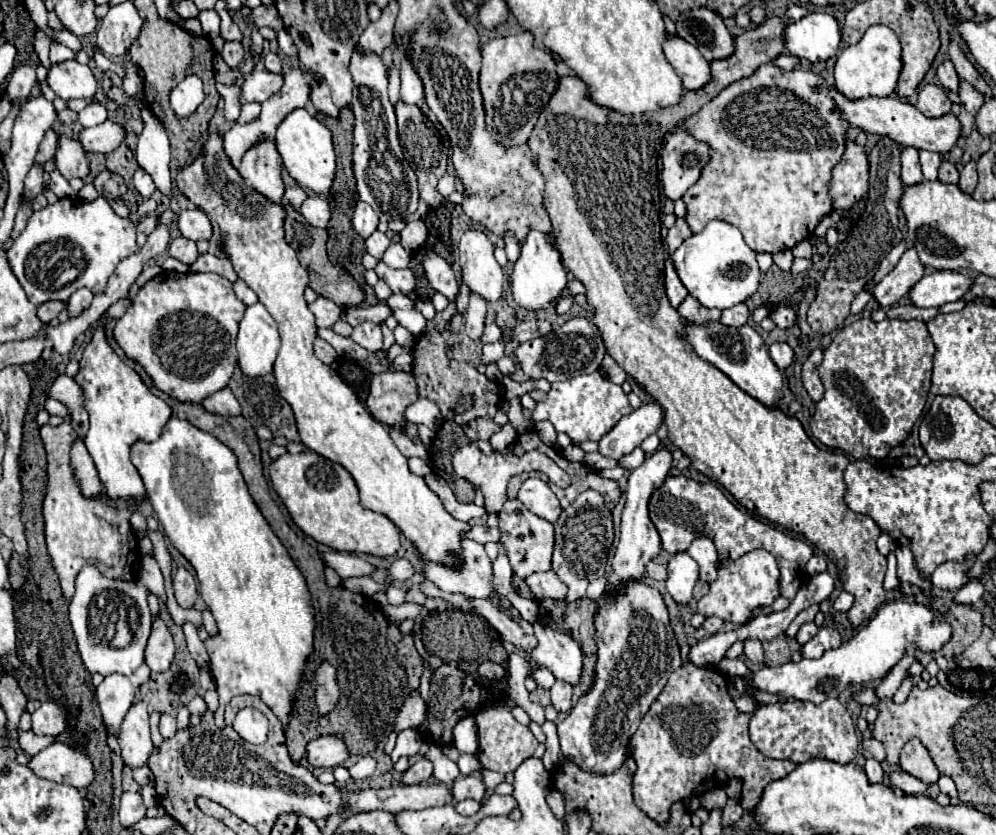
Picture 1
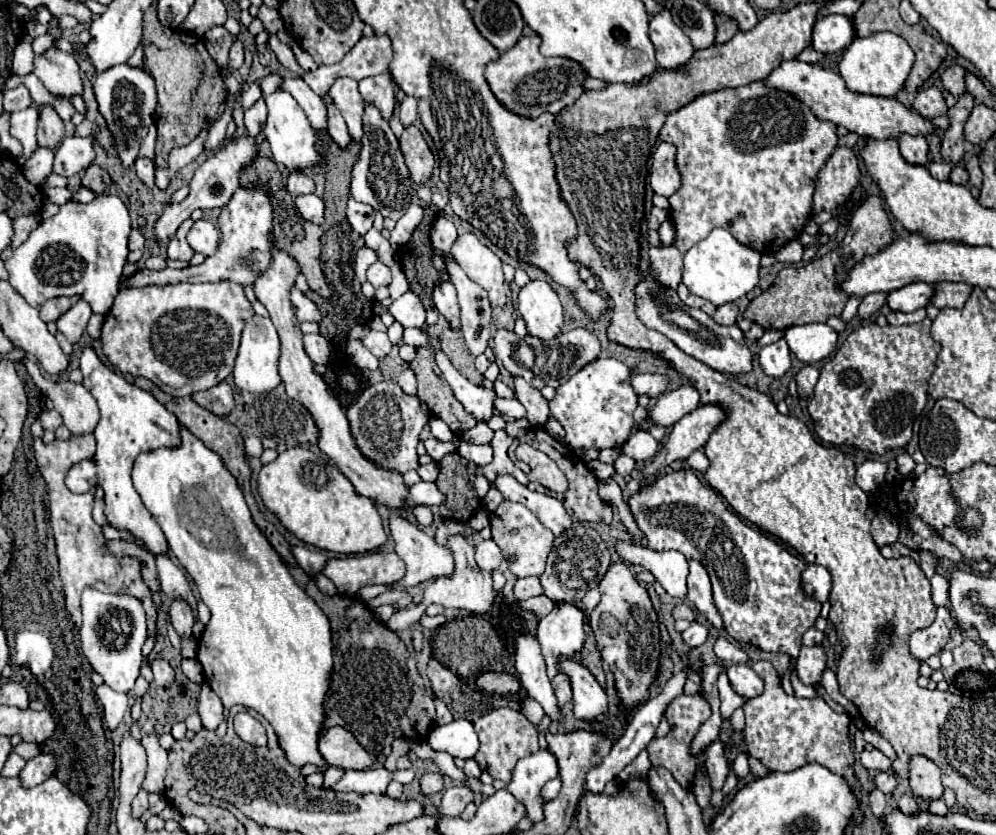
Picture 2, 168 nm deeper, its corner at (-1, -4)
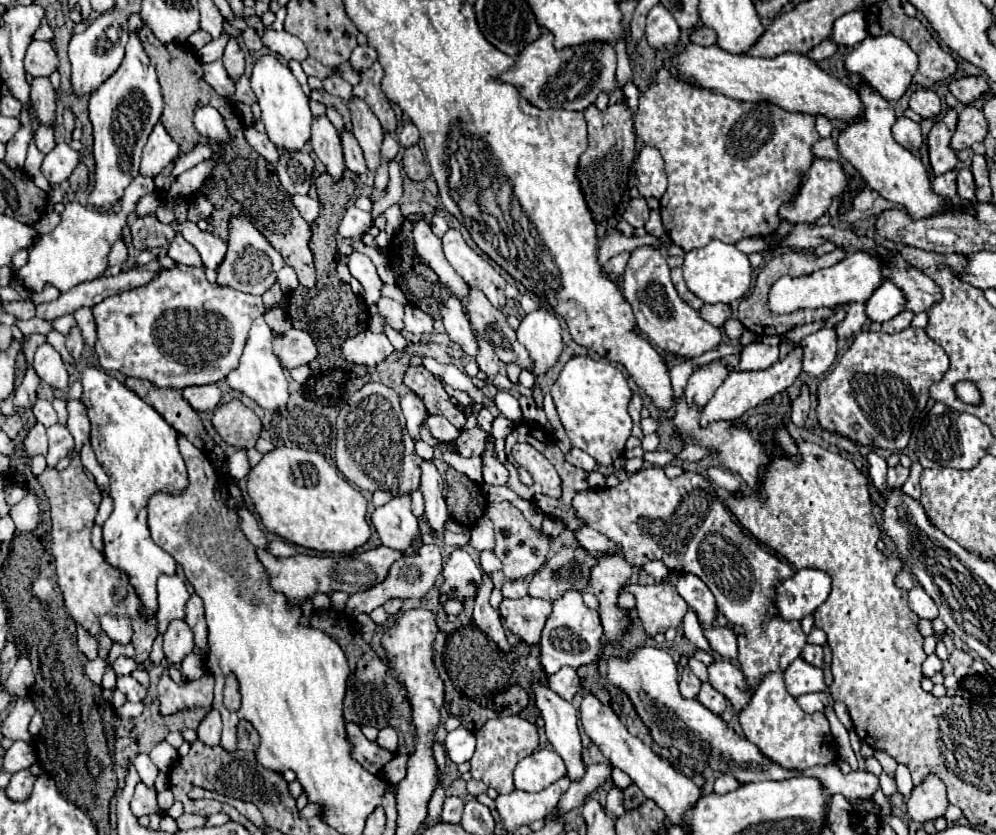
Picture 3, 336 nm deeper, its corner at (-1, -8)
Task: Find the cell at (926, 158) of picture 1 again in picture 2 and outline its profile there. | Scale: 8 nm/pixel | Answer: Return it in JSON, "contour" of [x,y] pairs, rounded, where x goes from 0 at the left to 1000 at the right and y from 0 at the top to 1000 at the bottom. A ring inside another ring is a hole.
{"contour":[[[936,193],[936,195],[932,198],[932,205],[934,205],[936,212],[940,212],[942,217],[952,217],[954,202],[956,202],[954,195],[940,195],[940,193]]]}

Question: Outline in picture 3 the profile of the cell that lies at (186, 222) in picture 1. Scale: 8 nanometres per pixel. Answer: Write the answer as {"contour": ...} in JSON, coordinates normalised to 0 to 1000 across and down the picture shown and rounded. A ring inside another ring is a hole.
{"contour":[[[173,265],[173,274],[199,298],[199,303],[205,313],[205,320],[209,320],[209,322],[221,320],[221,315],[225,313],[227,291],[219,281],[201,277],[197,272],[197,267],[193,267],[193,265]]]}

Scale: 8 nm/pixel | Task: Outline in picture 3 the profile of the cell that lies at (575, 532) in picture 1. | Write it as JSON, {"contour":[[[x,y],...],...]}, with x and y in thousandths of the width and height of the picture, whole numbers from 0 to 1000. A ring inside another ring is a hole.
{"contour":[[[564,655],[546,679],[538,686],[530,701],[530,713],[556,720],[570,705],[586,708],[590,703],[592,681],[598,674],[598,665],[592,665],[584,655]]]}

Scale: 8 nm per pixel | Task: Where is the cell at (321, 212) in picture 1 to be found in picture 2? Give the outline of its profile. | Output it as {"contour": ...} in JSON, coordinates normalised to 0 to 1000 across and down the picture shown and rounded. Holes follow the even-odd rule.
{"contour":[[[301,234],[297,236],[297,250],[307,265],[313,265],[317,269],[325,267],[325,241],[317,234]]]}

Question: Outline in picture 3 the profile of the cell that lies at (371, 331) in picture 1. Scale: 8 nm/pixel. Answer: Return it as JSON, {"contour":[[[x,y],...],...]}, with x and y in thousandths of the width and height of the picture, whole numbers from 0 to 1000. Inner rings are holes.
{"contour":[[[361,396],[359,401],[353,401],[347,408],[343,408],[341,420],[343,420],[343,428],[351,435],[376,440],[382,432],[386,432],[396,420],[396,416],[388,401]]]}

